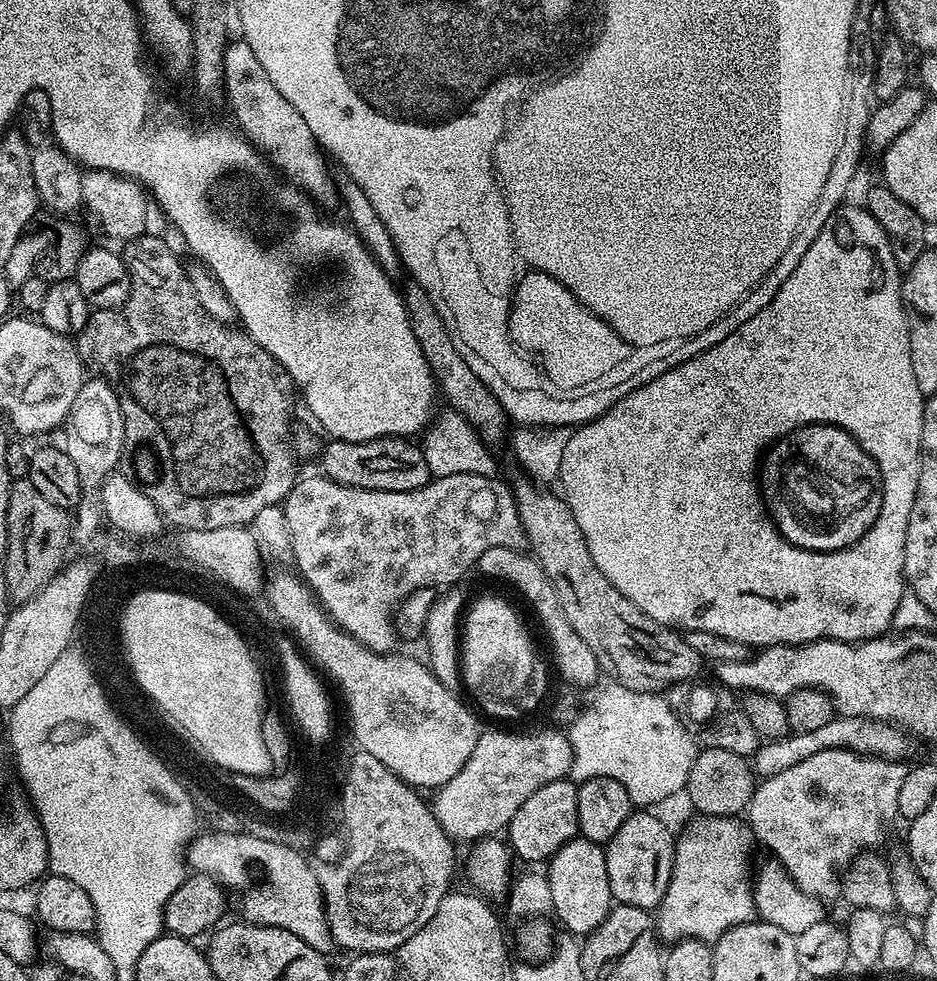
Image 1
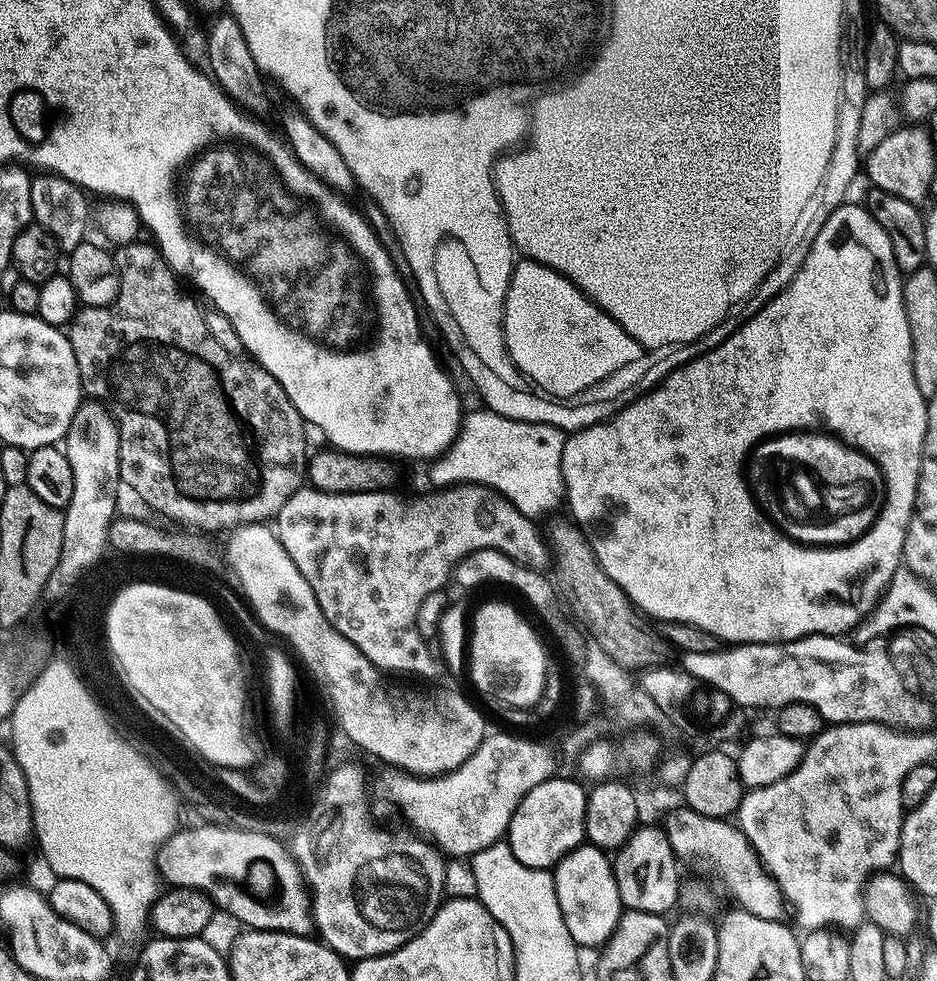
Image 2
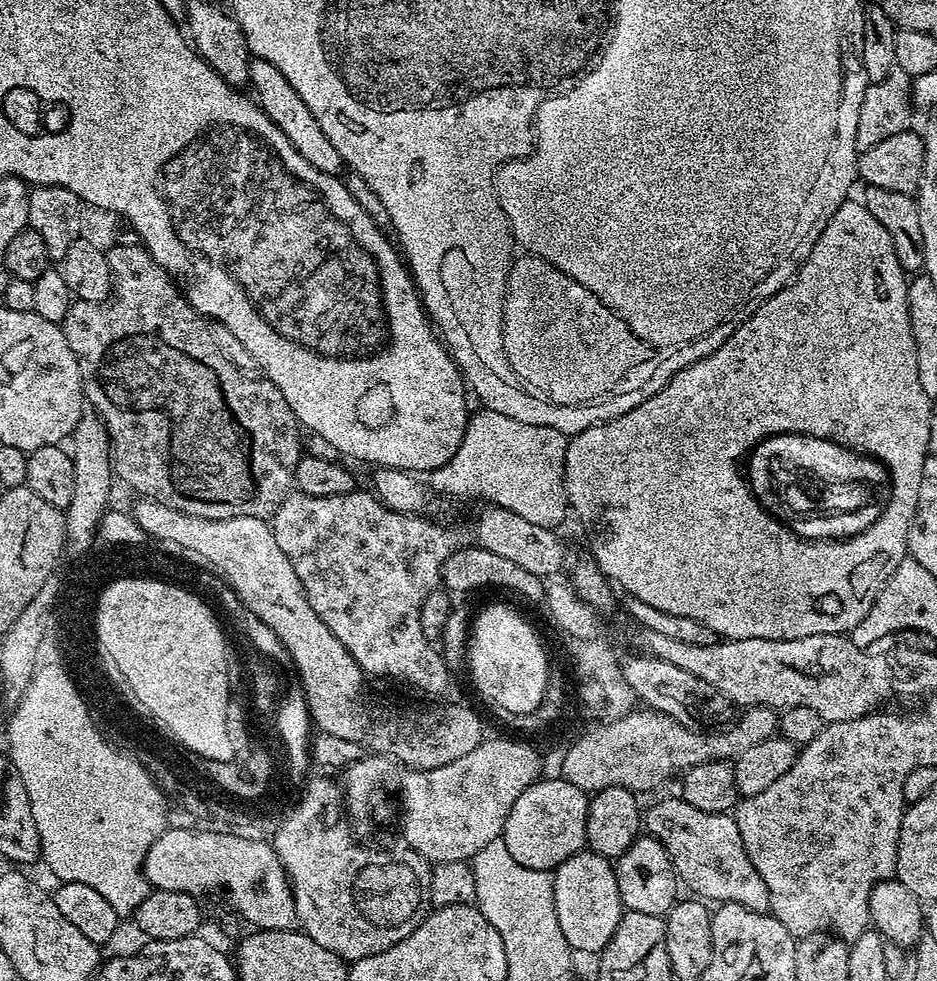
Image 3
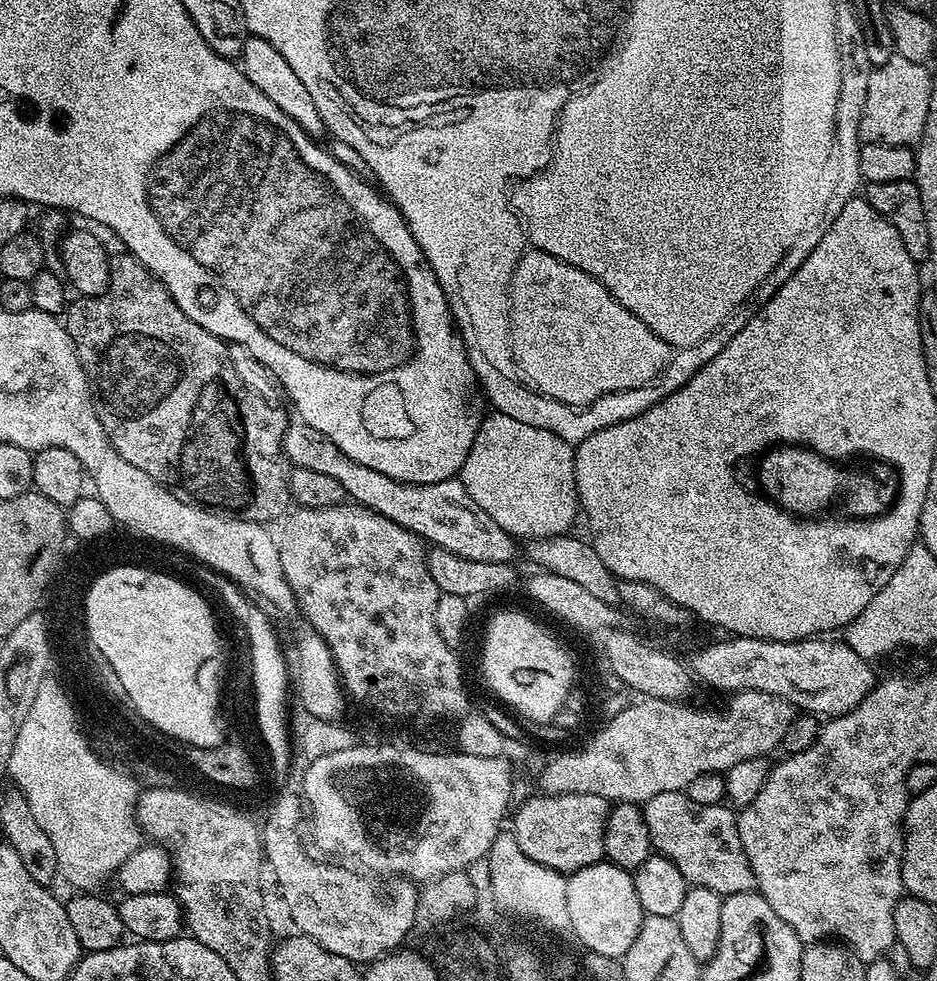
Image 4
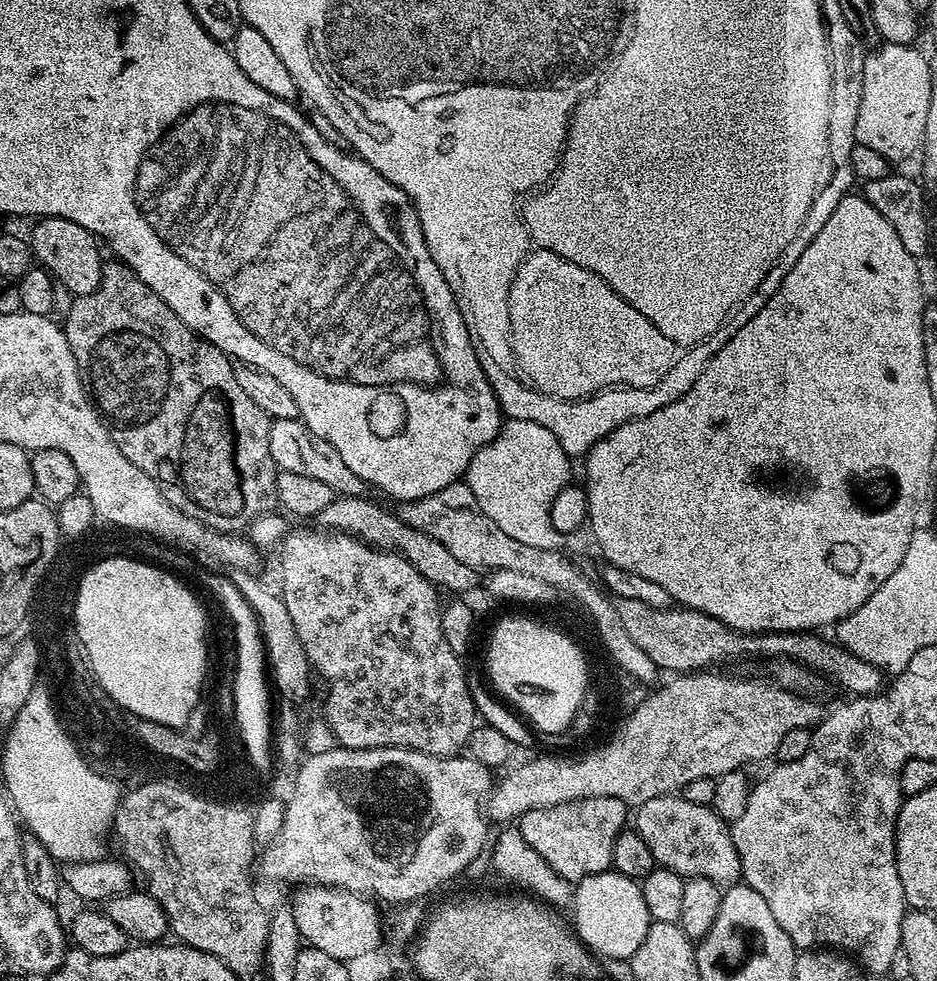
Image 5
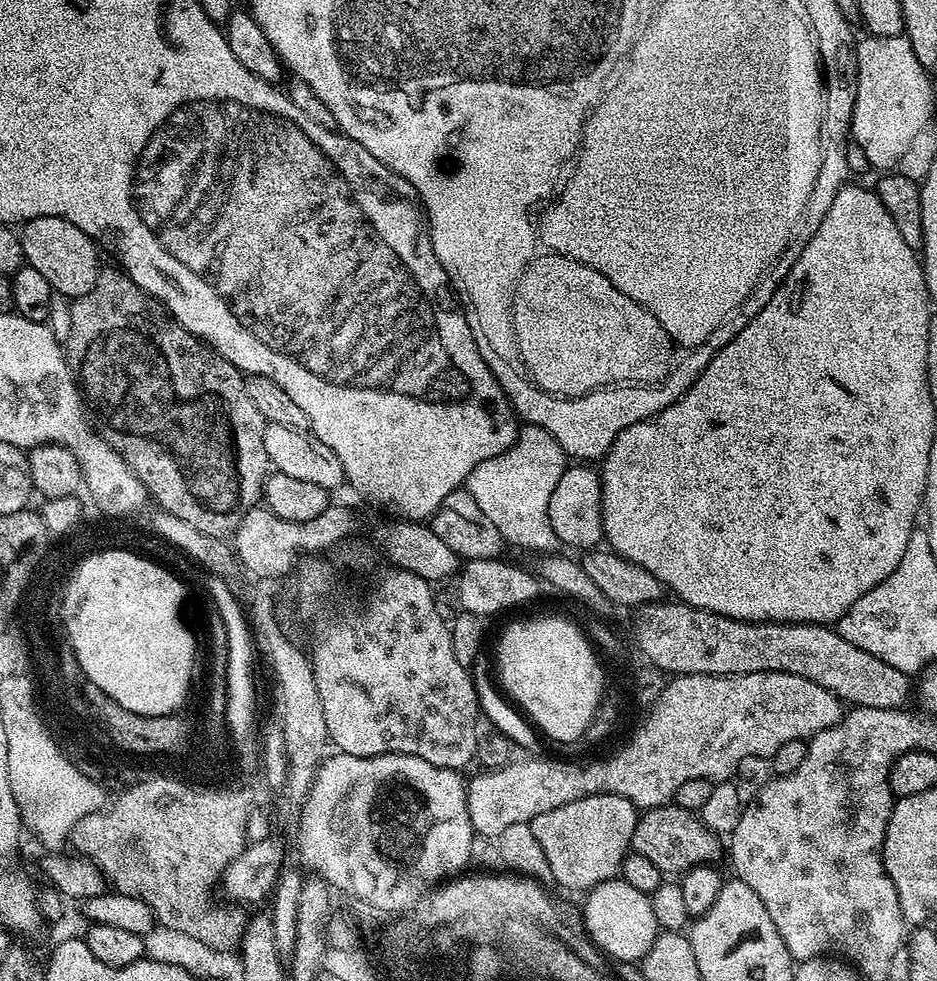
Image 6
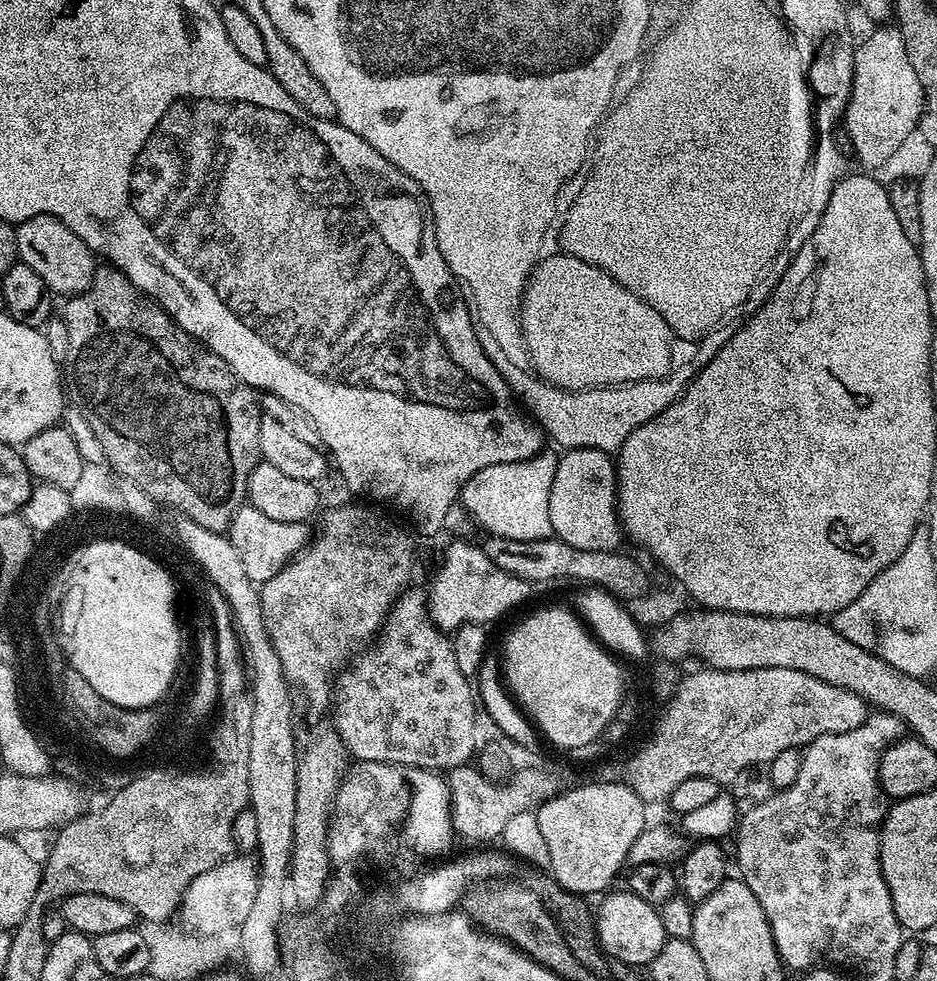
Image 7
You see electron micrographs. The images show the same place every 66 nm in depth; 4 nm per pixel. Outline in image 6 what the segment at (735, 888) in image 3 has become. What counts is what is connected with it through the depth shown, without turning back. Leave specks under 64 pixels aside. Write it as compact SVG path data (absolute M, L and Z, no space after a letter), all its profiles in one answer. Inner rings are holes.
M669 802L657 808L647 809L637 819L634 826L634 838L631 851L642 854L642 858L650 858L657 862L668 864L684 864L685 869L699 864L715 865L716 859L722 856L721 837L711 832L704 825L697 813L680 808L674 802Z

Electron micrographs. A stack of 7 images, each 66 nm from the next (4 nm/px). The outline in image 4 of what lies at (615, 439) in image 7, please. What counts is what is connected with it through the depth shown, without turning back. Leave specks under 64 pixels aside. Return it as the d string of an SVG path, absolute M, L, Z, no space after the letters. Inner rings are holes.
M663 374L660 380L657 380L657 384L652 385L650 389L598 398L593 405L586 405L578 410L549 403L547 399L541 400L539 396L534 396L526 391L494 392L494 402L491 407L502 414L510 414L510 418L514 418L517 422L526 422L526 426L538 426L538 430L550 430L550 434L558 434L558 438L575 446L586 438L590 438L590 434L594 434L598 430L606 430L606 426L618 426L618 422L638 418L638 414L650 410L650 406L662 402L662 398L674 394L674 390L684 386L690 378L694 378L694 374L686 374L686 378L684 378L684 374Z

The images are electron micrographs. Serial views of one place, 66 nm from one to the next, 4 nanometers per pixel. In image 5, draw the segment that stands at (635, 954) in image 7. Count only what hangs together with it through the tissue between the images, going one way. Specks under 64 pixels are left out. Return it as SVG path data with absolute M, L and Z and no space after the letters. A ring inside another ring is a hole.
M615 870L599 872L579 881L574 888L575 904L575 935L581 941L584 939L594 951L612 960L631 961L638 946L642 946L642 938L646 938L649 926L654 922L646 910L643 887Z

